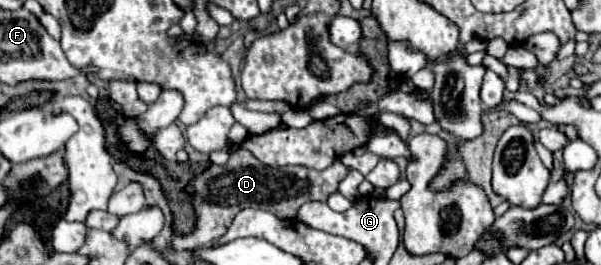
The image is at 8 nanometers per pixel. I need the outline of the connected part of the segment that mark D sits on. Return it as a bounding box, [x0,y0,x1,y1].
[173,151,347,249]

